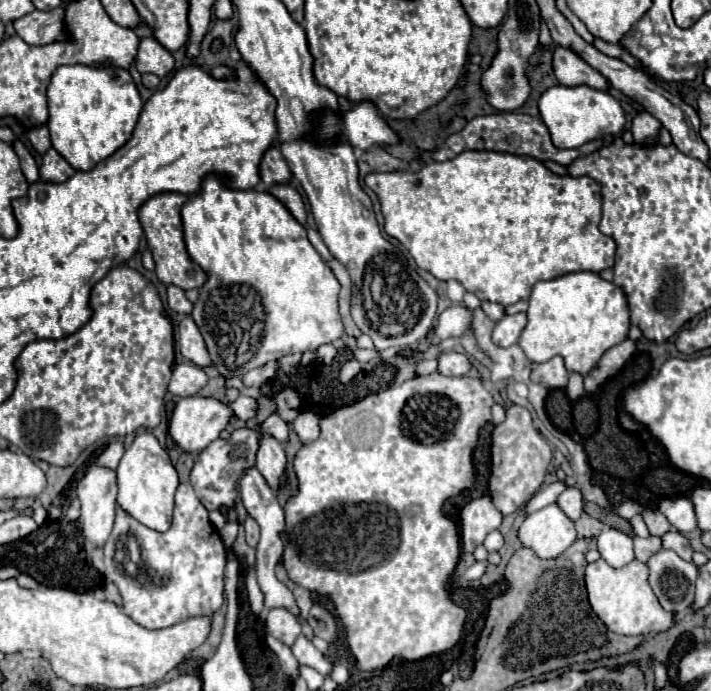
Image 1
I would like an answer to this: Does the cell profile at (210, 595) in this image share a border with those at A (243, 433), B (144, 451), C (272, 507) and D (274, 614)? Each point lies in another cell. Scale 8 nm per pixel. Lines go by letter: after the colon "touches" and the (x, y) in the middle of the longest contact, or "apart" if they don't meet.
A: touches (198, 497)
B: touches (146, 525)
C: apart
D: apart

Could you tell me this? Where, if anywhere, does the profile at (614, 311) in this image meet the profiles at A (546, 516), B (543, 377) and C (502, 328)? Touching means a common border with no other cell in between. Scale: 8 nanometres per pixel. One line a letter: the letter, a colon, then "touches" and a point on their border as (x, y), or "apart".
A: apart
B: touches (553, 357)
C: touches (524, 327)

